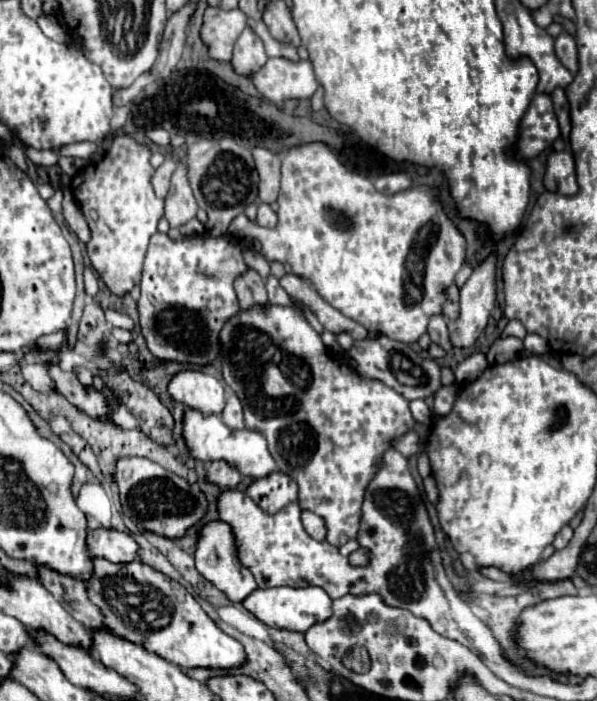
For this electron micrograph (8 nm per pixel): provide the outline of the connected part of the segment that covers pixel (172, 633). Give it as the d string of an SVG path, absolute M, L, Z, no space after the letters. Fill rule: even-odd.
M93 558L93 574L89 580L85 580L85 584L89 600L101 610L103 622L111 632L127 638L129 642L145 646L149 652L155 652L171 664L187 668L235 668L245 662L245 650L241 648L241 644L235 638L227 636L221 628L217 628L217 624L179 582L167 578L165 574L139 560L113 564L105 558ZM125 578L149 586L149 598L141 602L141 606L131 606L127 602L127 594L123 590Z

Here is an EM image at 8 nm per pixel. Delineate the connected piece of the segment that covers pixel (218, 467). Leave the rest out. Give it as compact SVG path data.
M211 462L205 466L205 480L217 484L219 488L235 488L241 482L241 474L225 462Z

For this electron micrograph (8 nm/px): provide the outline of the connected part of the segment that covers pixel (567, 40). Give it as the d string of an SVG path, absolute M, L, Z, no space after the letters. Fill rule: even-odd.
M561 32L557 38L555 38L555 56L559 58L559 62L571 72L575 74L577 72L577 44L573 40L573 36Z

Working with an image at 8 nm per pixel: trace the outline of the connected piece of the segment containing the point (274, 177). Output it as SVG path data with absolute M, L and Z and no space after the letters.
M253 148L255 166L259 172L259 200L273 204L279 194L281 180L281 156L267 148Z

